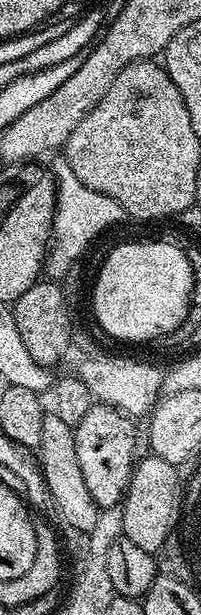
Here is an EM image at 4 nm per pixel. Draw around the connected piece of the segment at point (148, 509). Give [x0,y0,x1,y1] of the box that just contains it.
[120,454,183,550]

